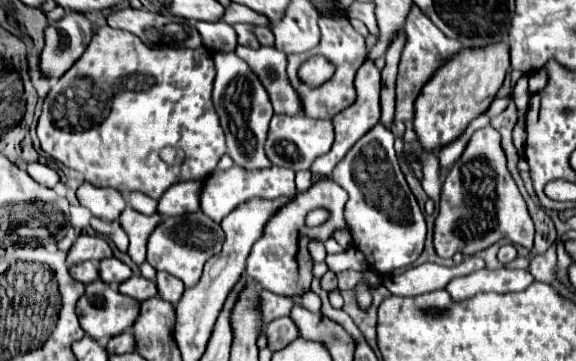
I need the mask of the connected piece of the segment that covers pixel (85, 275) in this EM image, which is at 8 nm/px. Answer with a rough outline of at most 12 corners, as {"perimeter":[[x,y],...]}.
{"perimeter":[[77,264],[71,276],[85,286],[99,278],[99,264]]}

